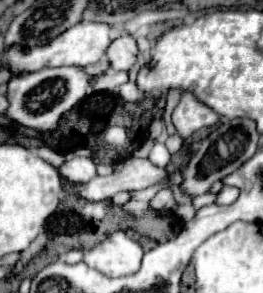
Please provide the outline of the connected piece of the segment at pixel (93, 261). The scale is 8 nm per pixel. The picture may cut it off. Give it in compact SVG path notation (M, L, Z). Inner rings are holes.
M116 232L106 242L84 252L84 262L106 276L126 276L138 270L142 262L142 248L124 232Z

